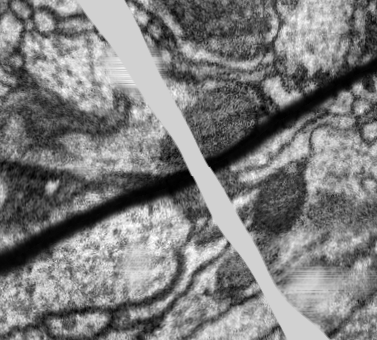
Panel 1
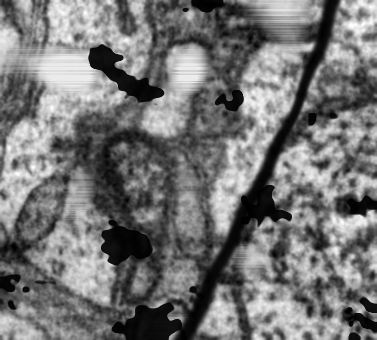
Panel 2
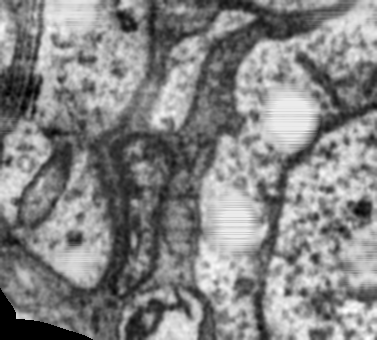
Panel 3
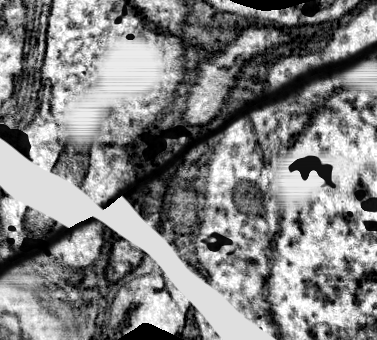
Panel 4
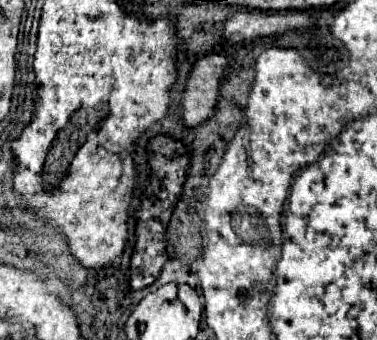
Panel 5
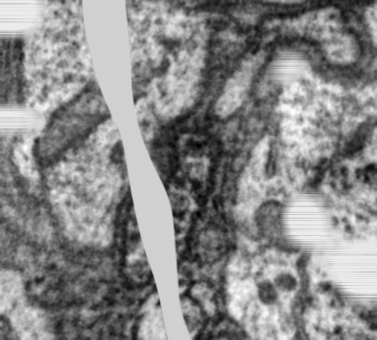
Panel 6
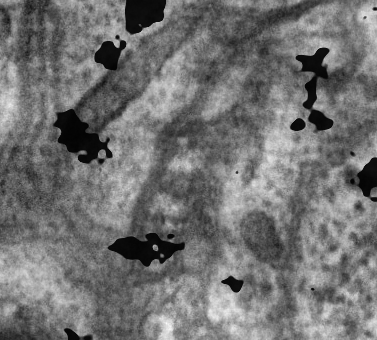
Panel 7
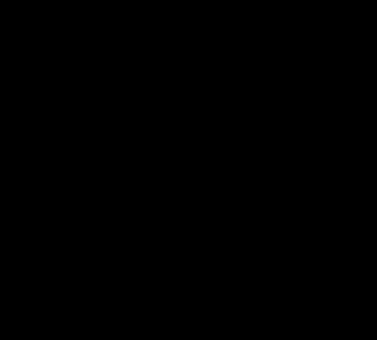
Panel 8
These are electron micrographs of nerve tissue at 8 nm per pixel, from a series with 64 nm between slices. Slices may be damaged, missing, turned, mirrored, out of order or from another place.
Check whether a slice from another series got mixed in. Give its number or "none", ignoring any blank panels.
1

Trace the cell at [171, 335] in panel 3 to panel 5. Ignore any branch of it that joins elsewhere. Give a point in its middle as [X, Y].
[158, 336]

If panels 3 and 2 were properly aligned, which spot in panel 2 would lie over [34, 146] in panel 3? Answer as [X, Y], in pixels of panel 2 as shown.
[39, 148]

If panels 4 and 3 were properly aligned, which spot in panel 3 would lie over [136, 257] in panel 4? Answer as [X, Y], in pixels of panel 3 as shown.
[151, 269]

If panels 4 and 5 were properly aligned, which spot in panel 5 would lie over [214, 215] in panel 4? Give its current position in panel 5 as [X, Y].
[211, 240]

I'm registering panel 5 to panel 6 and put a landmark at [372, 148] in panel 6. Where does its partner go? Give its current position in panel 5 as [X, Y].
[354, 153]

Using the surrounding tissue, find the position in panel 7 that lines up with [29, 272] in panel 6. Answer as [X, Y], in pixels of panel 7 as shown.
[55, 266]

